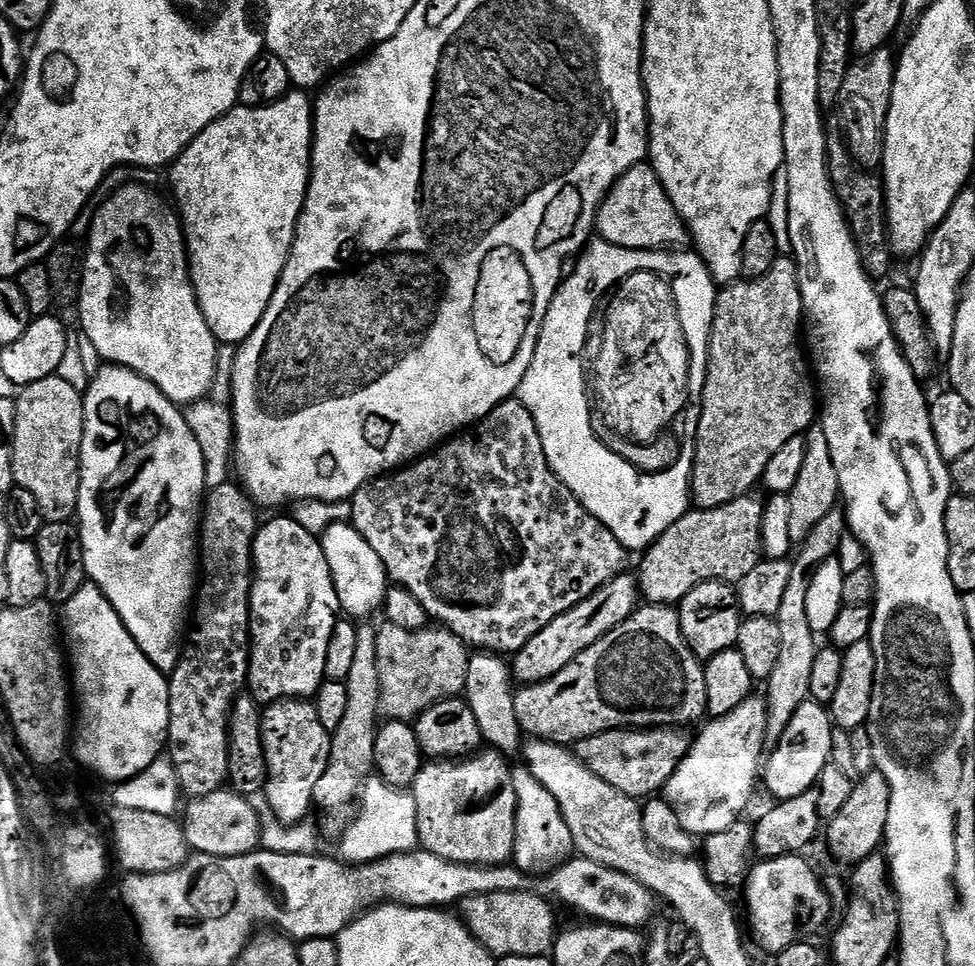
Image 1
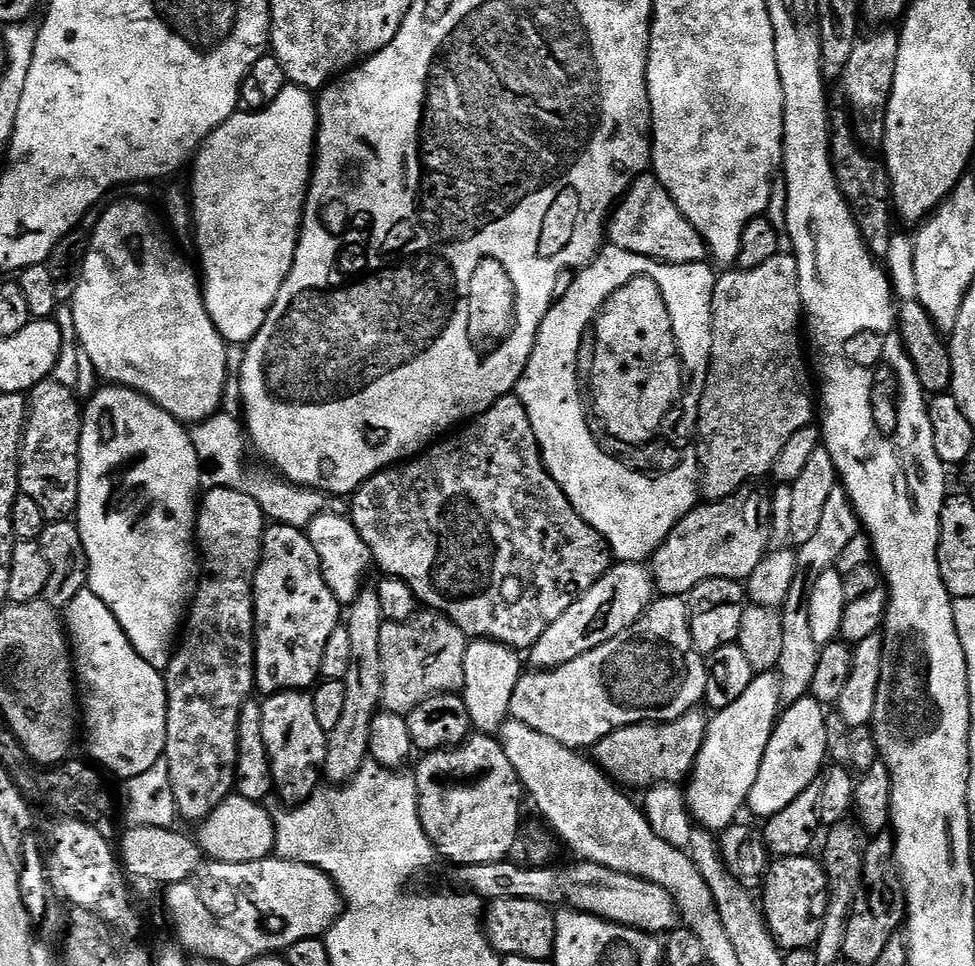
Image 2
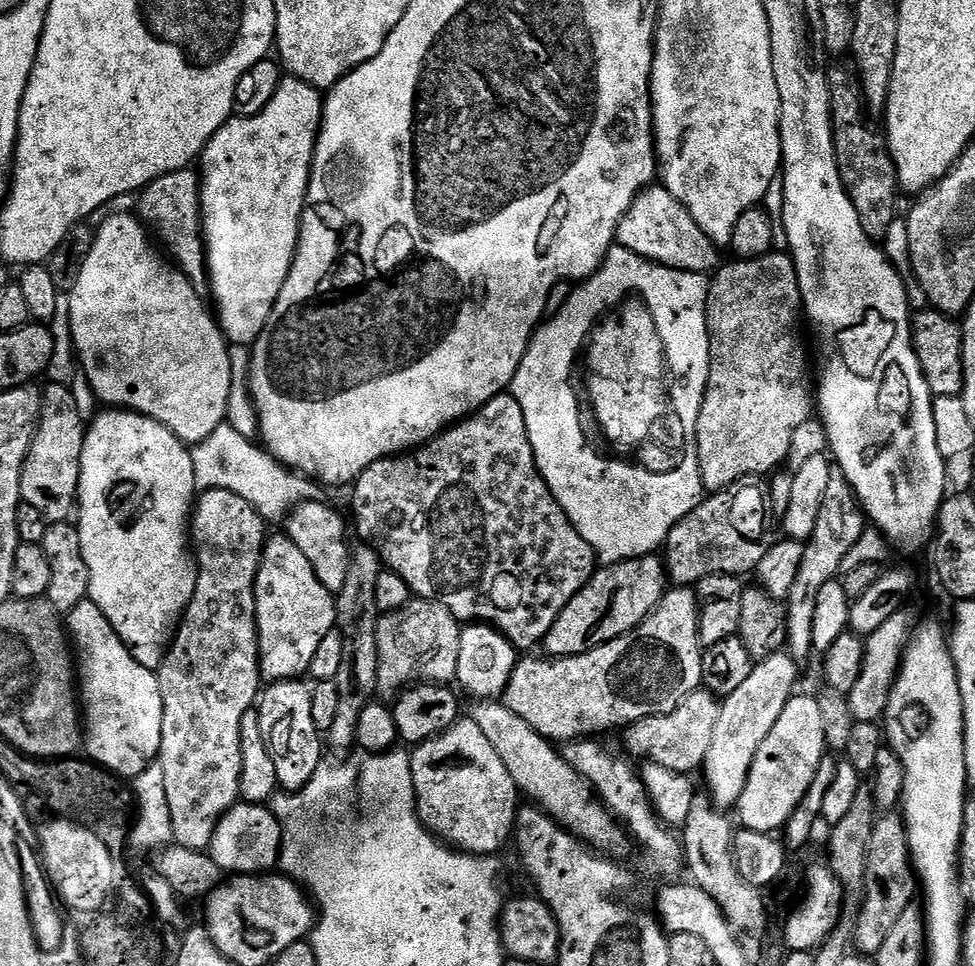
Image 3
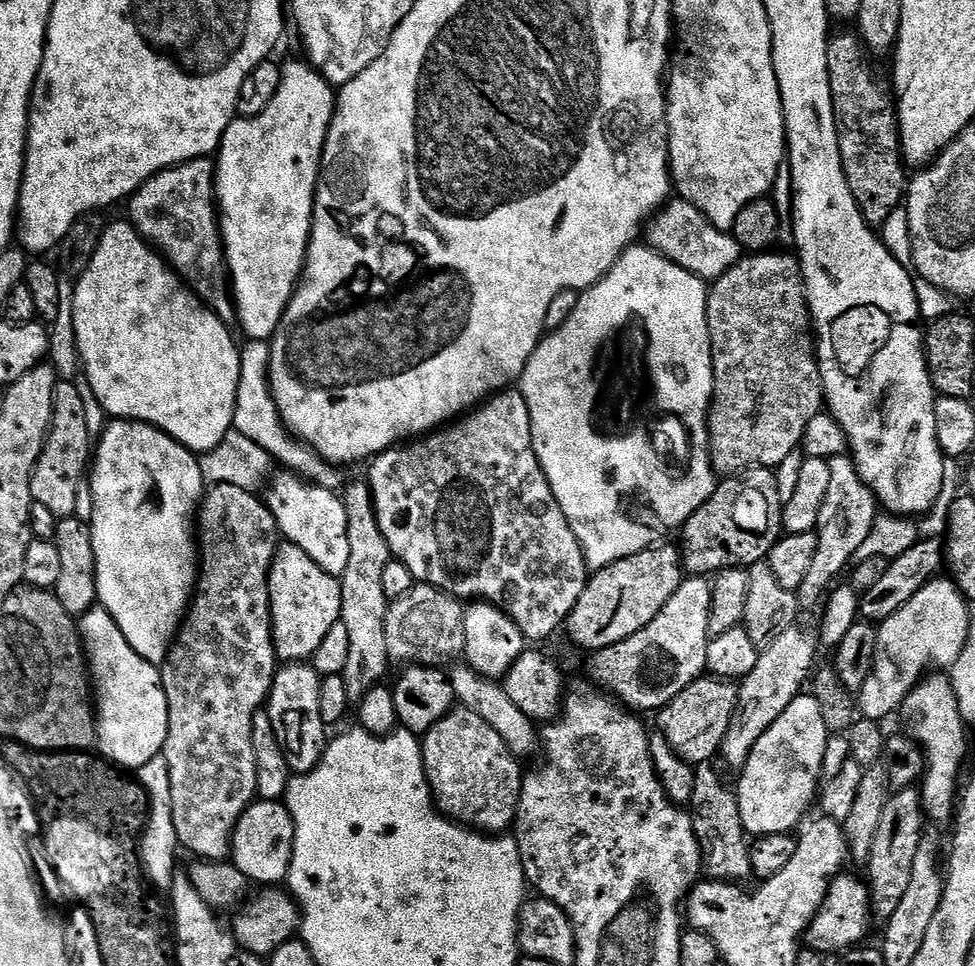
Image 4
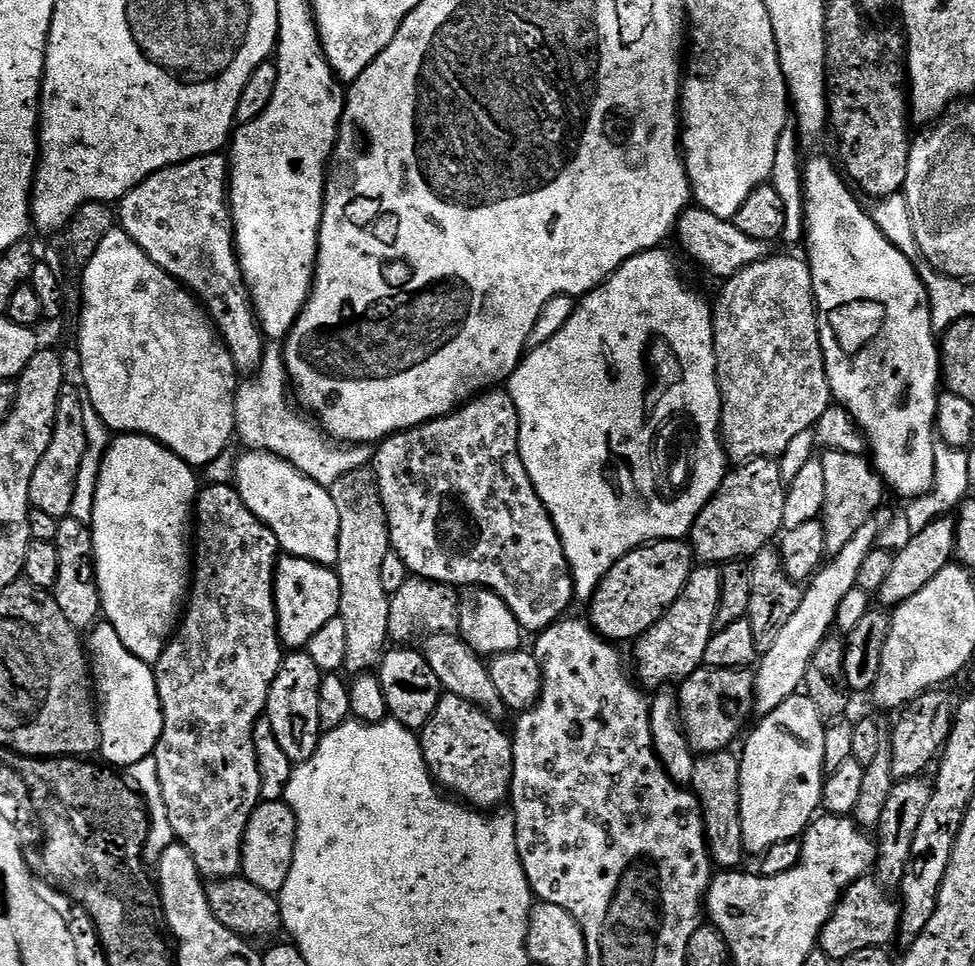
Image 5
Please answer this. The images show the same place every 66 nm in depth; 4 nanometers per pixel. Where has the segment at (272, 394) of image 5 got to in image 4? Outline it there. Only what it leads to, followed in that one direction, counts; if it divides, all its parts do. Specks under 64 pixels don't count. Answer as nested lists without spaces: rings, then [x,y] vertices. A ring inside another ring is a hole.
[[[248,340],[240,348],[240,377],[238,378],[238,398],[236,399],[236,422],[235,431],[246,434],[250,442],[258,442],[266,454],[270,454],[277,465],[281,464],[281,469],[295,474],[301,480],[307,480],[309,484],[317,484],[319,488],[339,489],[345,483],[341,469],[328,460],[324,460],[309,444],[293,436],[284,424],[284,419],[280,416],[278,406],[272,397],[272,387],[268,381],[268,359],[270,358],[270,344],[267,340]]]

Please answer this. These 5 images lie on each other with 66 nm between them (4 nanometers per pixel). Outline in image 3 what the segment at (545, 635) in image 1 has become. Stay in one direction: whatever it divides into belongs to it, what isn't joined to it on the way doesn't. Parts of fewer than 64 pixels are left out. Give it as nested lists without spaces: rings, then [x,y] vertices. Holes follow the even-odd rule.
[[[643,559],[620,561],[597,569],[591,580],[560,612],[542,645],[549,657],[581,656],[592,648],[602,646],[622,634],[631,632],[649,616],[666,591],[666,576]]]

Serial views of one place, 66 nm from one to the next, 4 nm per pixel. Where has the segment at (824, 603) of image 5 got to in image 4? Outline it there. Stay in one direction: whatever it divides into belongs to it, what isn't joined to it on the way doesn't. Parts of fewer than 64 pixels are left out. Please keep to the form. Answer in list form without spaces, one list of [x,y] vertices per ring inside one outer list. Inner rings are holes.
[[[800,626],[788,628],[780,636],[779,642],[763,649],[758,665],[741,681],[738,711],[732,716],[724,747],[727,762],[736,767],[736,770],[744,766],[758,738],[805,689],[804,684],[806,682],[807,685],[815,669],[816,648],[818,649],[818,636],[815,631],[803,632]]]

